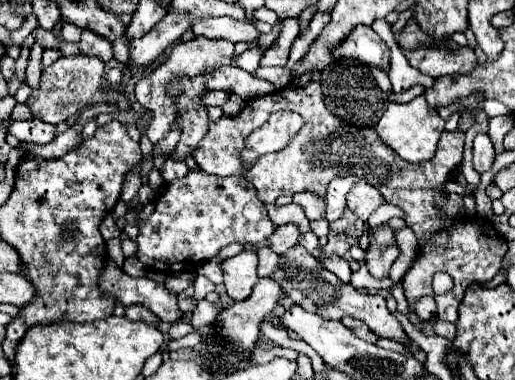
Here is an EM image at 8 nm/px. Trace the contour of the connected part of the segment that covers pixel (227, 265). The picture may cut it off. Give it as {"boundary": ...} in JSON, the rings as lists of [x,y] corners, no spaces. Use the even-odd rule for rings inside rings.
{"boundary":[[[242,251],[236,257],[230,257],[222,261],[222,275],[224,275],[224,287],[232,301],[244,301],[250,297],[252,287],[258,281],[256,267],[258,257],[254,251]]]}

